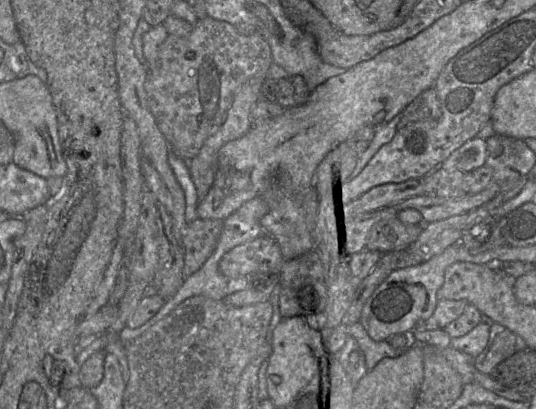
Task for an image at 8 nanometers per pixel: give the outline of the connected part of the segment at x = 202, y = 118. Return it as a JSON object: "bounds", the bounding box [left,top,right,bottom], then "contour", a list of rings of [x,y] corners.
{"bounds":[144,16,272,160],"contour":[[[205,16],[201,19],[197,19],[197,23],[190,34],[186,36],[176,36],[168,34],[165,41],[162,43],[158,50],[158,55],[154,61],[150,61],[147,64],[147,76],[144,83],[144,89],[147,96],[147,102],[155,121],[170,144],[171,148],[182,157],[183,159],[192,160],[201,150],[206,139],[213,134],[220,124],[223,122],[224,116],[228,111],[235,94],[240,90],[240,88],[251,79],[258,79],[260,76],[264,77],[262,84],[266,81],[269,76],[269,67],[272,62],[271,50],[267,41],[259,34],[246,34],[241,33],[232,24]]]}

